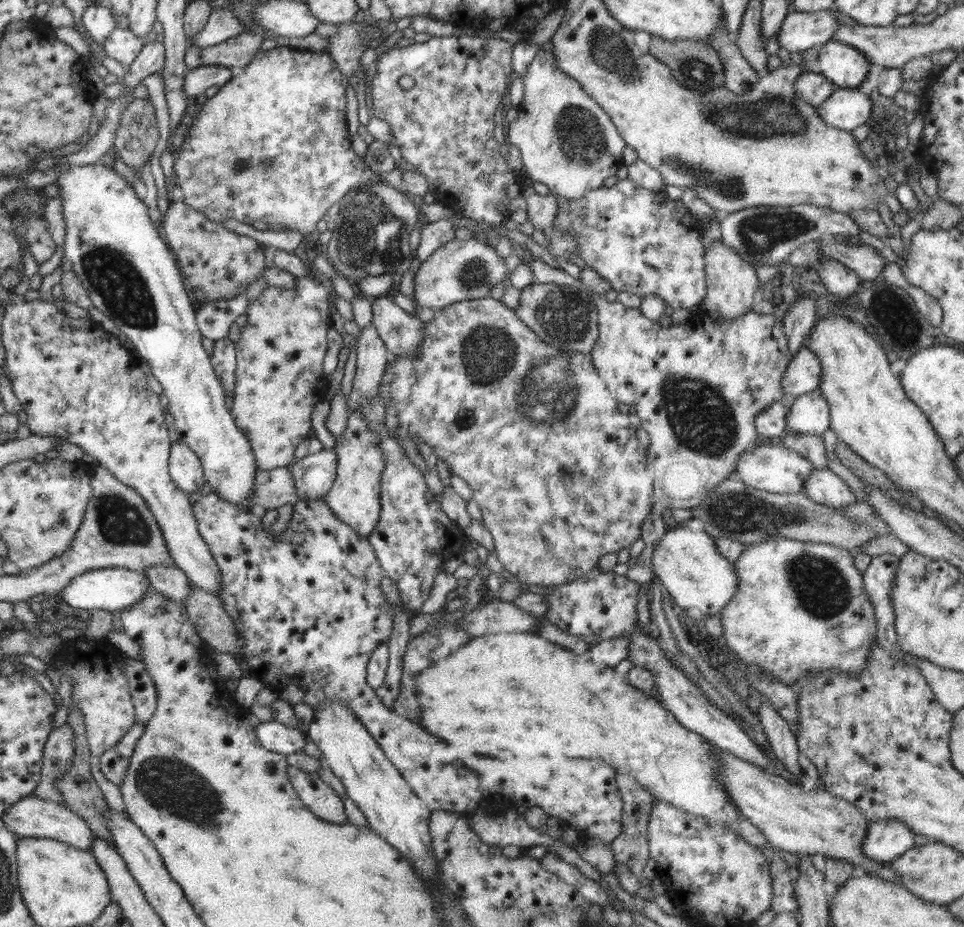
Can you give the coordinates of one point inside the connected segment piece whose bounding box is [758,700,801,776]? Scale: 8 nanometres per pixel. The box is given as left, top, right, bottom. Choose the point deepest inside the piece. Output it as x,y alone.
779,732

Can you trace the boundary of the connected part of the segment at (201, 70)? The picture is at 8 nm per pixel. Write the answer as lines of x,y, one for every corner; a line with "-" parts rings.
220,64
190,69
184,82
184,93
190,97
203,98
208,88
222,87
232,78
234,78
234,73

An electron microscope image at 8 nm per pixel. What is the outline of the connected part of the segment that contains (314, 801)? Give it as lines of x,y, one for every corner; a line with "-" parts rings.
288,766
287,775
296,794
310,812
331,823
342,825
347,822
343,800
318,774

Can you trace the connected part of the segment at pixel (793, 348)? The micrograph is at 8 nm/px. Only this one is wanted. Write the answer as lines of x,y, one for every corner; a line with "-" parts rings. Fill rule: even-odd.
810,296
793,302
781,320
782,330
786,335
790,356
795,357
798,349
804,347
804,342
811,336
818,317
818,306

